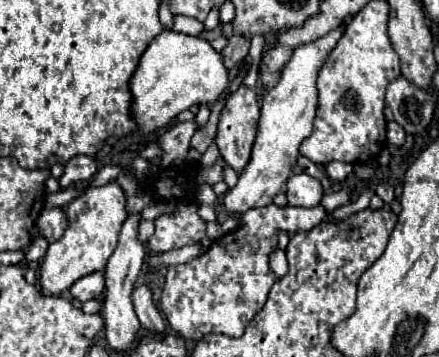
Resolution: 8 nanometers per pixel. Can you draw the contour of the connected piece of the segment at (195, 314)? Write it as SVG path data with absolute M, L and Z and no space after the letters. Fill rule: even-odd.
M266 205L258 209L250 209L240 215L240 227L226 233L224 237L216 239L206 253L196 257L190 263L184 265L170 265L166 273L166 285L162 289L162 299L160 307L170 323L170 327L182 335L186 341L198 341L204 335L210 333L222 333L228 337L242 337L246 325L254 319L254 315L264 307L268 291L272 289L276 275L270 269L270 253L274 251L274 239L278 237L280 231L286 233L296 233L296 231L310 231L314 229L322 219L326 219L328 213L322 205L302 209L302 207L276 207L276 205Z

